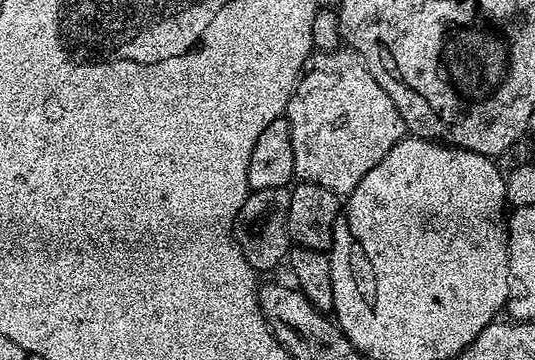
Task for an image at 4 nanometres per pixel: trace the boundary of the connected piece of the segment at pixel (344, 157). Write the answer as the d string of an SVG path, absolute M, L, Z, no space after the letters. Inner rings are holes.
M326 51L318 54L316 59L312 64L313 71L311 67L298 79L284 113L291 129L291 153L295 153L293 173L300 182L323 185L323 189L338 197L348 197L355 185L359 185L359 181L363 181L363 177L367 177L367 173L371 173L371 169L375 169L375 165L379 165L379 161L391 153L395 144L406 138L405 122L403 117L399 117L395 101L387 97L383 85L371 77L367 65L363 65L363 61L353 51Z

